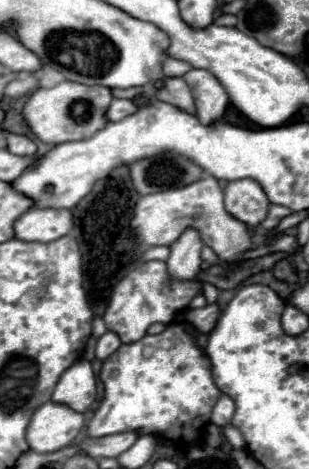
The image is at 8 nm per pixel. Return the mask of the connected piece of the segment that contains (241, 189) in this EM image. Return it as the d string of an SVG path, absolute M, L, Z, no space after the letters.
M238 179L230 181L224 189L224 205L234 219L242 221L250 229L258 229L268 215L270 201L254 179Z

